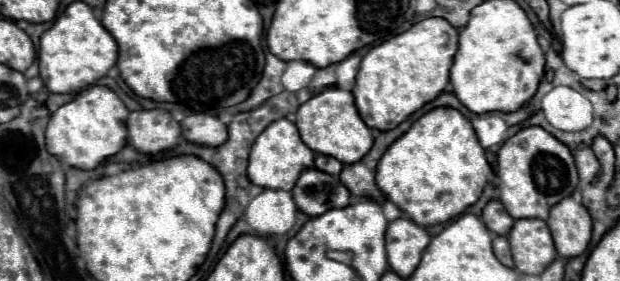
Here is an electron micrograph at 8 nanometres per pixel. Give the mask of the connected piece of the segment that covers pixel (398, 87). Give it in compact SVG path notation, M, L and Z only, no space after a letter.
M425 18L409 30L373 46L361 60L353 88L357 110L369 128L393 130L423 104L435 100L449 82L449 68L457 52L457 28L445 18Z

